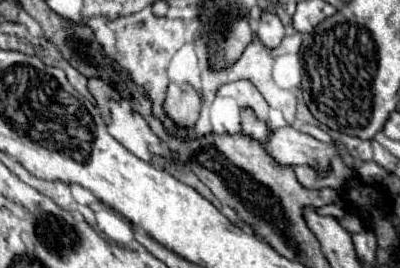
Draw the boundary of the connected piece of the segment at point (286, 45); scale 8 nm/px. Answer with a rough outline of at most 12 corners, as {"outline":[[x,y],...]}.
{"outline":[[288,36],[272,50],[274,56],[296,54],[300,36]]}

